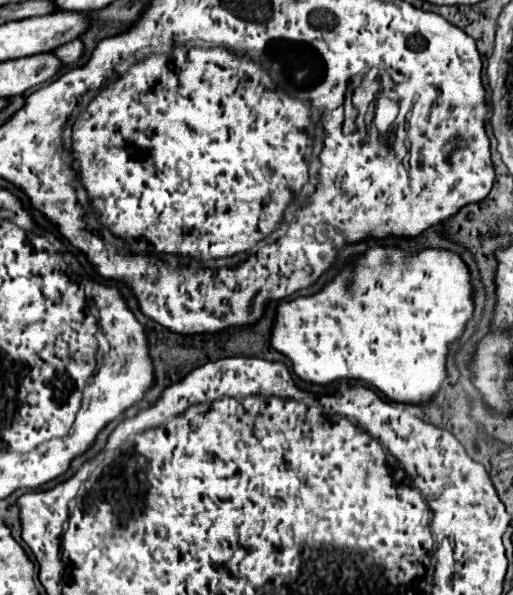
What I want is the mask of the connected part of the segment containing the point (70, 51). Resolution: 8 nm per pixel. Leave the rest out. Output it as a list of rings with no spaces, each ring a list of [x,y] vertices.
[[[74,39],[58,49],[54,49],[54,53],[58,55],[58,59],[64,63],[64,65],[72,65],[72,63],[78,63],[82,53],[84,53],[84,43],[82,39]]]

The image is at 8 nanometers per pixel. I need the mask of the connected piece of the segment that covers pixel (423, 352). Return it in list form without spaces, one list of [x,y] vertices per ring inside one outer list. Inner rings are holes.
[[[374,245],[364,255],[352,257],[316,295],[282,301],[276,307],[270,345],[292,361],[294,373],[306,383],[330,385],[342,379],[362,381],[380,389],[392,401],[424,405],[434,399],[448,379],[446,363],[450,345],[464,335],[470,321],[466,317],[474,317],[474,285],[460,253],[442,247],[404,251],[398,245]]]

